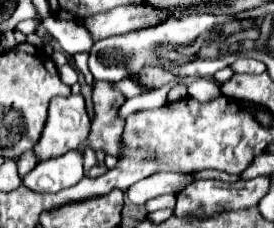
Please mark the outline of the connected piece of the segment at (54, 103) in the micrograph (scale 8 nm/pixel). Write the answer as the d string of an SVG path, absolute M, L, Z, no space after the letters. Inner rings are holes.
M71 94L69 98L53 98L49 104L49 120L45 132L37 144L37 160L49 160L63 156L65 152L77 148L91 132L91 118L85 108L85 98L81 94Z

